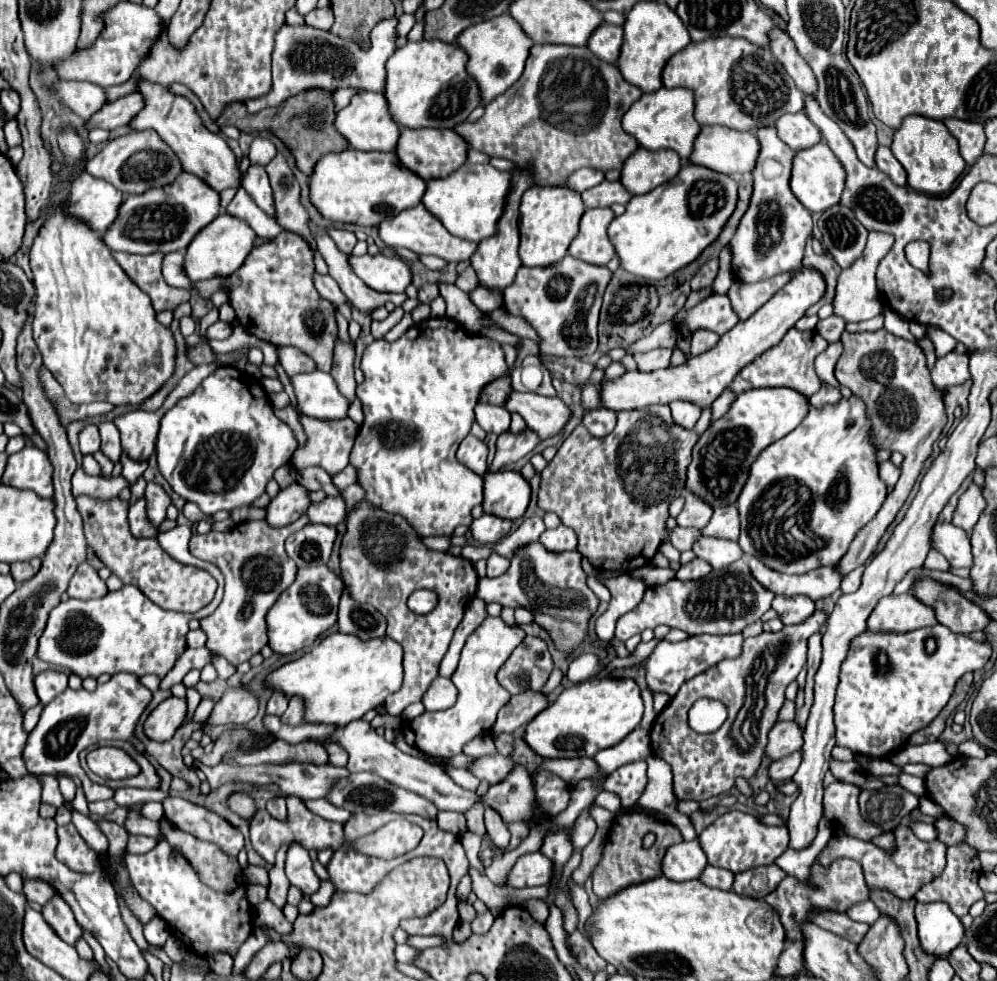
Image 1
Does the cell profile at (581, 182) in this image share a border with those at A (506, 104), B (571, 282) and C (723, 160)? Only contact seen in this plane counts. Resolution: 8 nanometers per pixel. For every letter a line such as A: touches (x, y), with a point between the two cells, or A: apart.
A: touches (583, 167)
B: apart
C: apart

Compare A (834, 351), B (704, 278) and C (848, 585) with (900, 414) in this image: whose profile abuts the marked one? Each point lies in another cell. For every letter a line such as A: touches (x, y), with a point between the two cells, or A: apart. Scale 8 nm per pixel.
A: touches (837, 361)
B: apart
C: touches (853, 569)

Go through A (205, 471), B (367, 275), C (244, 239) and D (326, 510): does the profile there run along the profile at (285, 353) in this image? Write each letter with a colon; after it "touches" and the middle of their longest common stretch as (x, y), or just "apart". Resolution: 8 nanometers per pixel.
A: apart
B: apart
C: apart
D: apart

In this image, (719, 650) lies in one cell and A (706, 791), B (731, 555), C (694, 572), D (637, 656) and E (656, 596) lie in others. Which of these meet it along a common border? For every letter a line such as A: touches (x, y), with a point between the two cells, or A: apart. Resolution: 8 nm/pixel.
A: touches (709, 668)
B: apart
C: apart
D: touches (653, 649)
E: touches (714, 634)

